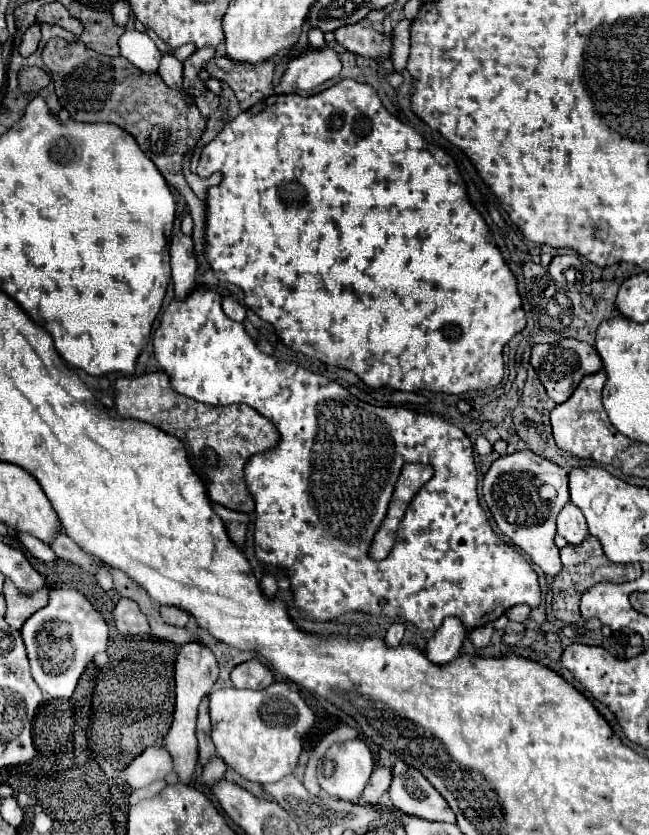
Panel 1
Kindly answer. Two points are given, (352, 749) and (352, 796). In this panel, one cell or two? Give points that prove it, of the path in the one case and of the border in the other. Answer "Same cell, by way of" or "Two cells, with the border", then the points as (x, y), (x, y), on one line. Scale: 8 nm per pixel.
Same cell, by way of (352, 773)

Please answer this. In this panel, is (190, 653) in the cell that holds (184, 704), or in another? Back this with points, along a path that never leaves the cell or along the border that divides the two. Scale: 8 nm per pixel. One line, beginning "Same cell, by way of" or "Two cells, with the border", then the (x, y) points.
Same cell, by way of (187, 688), (195, 662)

